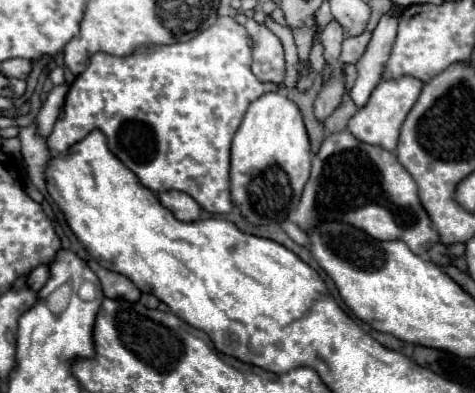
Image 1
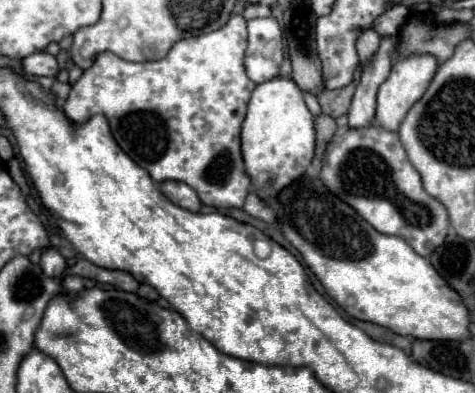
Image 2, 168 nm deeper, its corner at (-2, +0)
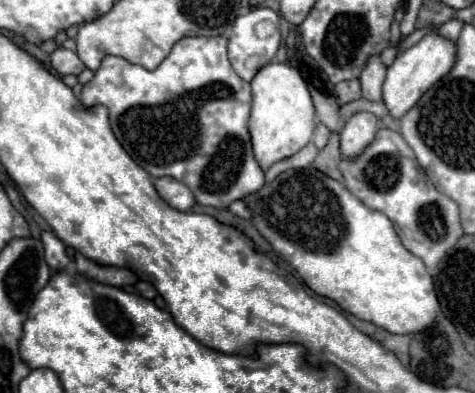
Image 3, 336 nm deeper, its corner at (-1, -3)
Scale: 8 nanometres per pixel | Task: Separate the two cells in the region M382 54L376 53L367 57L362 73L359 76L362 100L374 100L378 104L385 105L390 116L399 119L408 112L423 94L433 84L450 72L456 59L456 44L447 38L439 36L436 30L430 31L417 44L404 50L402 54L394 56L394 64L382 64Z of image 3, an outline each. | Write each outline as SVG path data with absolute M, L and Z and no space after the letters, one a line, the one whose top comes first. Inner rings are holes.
M436 30L430 31L417 44L404 50L402 54L394 56L394 64L388 64L387 75L382 88L382 100L380 104L385 105L390 116L399 119L408 112L423 94L433 84L450 72L456 59L456 44L447 38L439 36Z
M376 53L367 57L362 73L359 76L362 100L374 100L377 105L382 100L382 88L387 75L388 64L382 64L382 54Z

